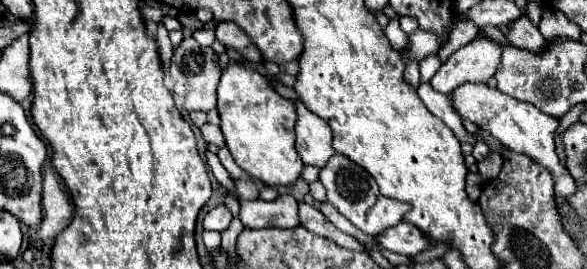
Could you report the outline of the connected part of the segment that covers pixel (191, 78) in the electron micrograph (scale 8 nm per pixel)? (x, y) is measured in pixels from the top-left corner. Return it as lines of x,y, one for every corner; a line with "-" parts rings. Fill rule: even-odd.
192,36
184,38
180,42
180,46
174,48
174,56
170,62
170,74
176,80
174,94
184,98
184,108
188,112
192,112
192,110
208,112
208,110
216,108
216,88
218,88
218,82
222,76
222,68
218,64
218,56
214,54
212,48
200,46

